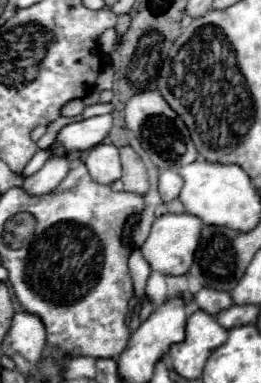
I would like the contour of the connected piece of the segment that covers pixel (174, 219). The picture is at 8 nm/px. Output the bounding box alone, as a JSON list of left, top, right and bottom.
[140,212,204,276]

